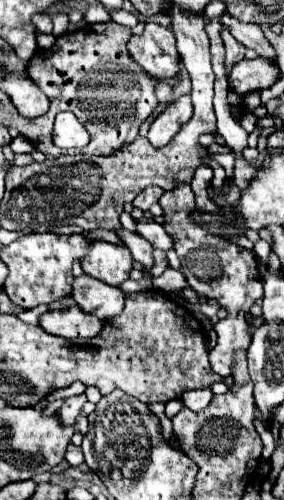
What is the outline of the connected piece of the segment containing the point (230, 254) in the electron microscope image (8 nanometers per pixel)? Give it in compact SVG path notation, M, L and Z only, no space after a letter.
M179 185L171 191L165 191L159 199L159 205L163 207L163 219L165 219L163 227L175 241L175 253L181 261L181 273L185 275L189 287L193 287L198 294L207 299L215 299L219 305L223 305L229 311L229 316L215 324L217 345L209 355L211 369L225 378L230 375L235 353L247 349L251 343L245 314L255 305L257 299L263 297L263 283L259 277L257 255L255 251L243 249L219 235L209 233L205 227L193 221L191 215L193 211L197 211L197 205L195 205L195 193L191 185Z

